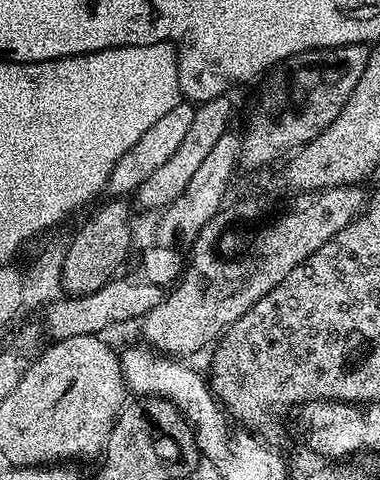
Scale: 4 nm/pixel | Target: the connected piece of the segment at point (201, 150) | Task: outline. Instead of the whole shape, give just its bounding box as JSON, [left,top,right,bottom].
[132,96,231,212]

